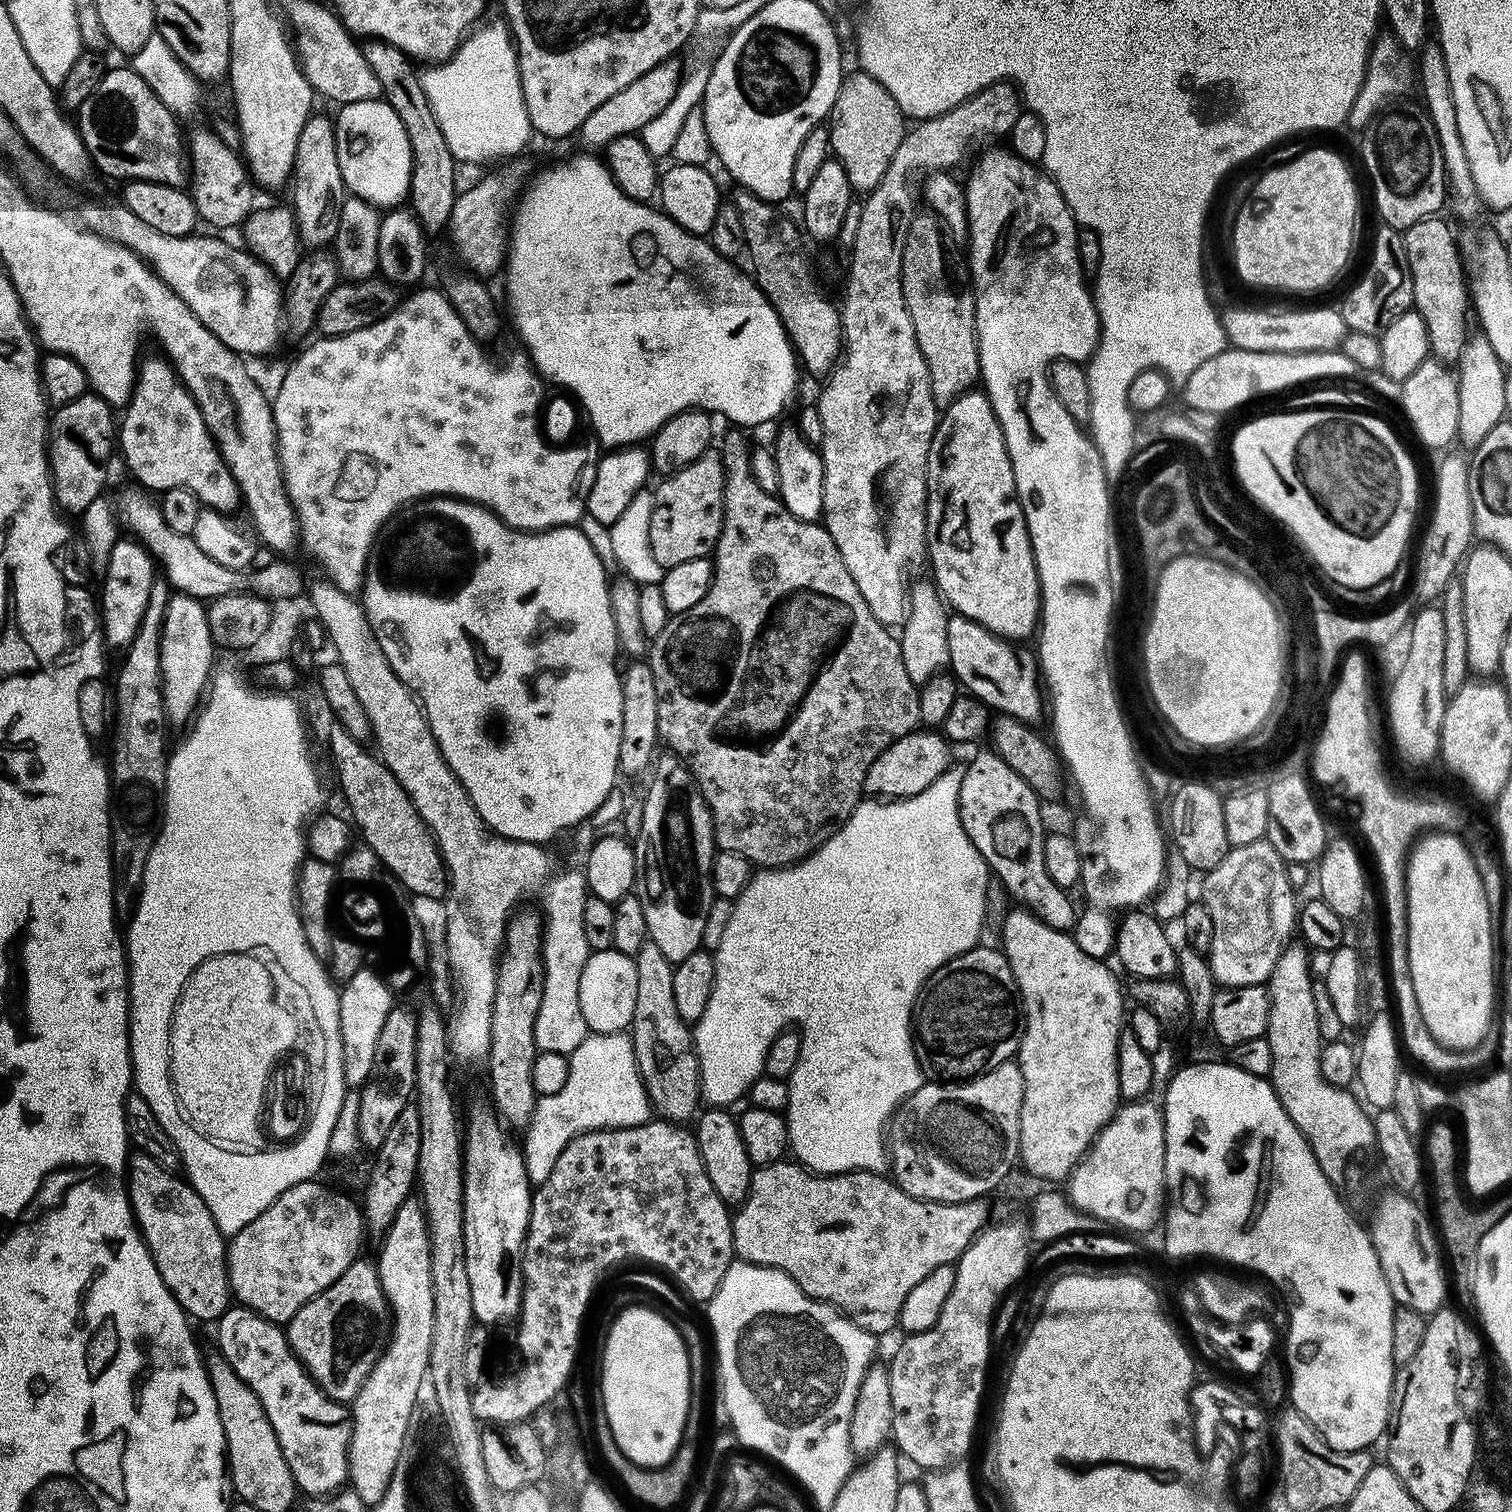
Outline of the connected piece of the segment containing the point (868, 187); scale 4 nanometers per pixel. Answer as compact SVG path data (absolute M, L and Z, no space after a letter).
M855 70L843 77L840 81L838 98L834 102L830 113L830 123L827 125L832 143L831 155L842 162L842 166L848 175L848 181L852 183L857 193L867 194L882 182L898 146L902 142L906 131L906 117L900 111L898 102L888 93L886 86L882 86L880 80L875 80L871 74L863 70Z

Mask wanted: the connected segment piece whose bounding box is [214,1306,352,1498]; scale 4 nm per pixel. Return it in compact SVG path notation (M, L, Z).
M230 1306L220 1316L218 1323L216 1324L217 1334L214 1341L215 1347L219 1353L228 1360L230 1366L234 1368L238 1377L242 1378L242 1381L246 1382L258 1399L262 1402L262 1409L266 1410L266 1416L270 1420L270 1425L274 1428L274 1434L278 1434L278 1442L282 1446L282 1454L286 1458L286 1462L290 1466L292 1476L296 1479L297 1489L301 1493L304 1492L308 1496L320 1496L316 1498L328 1498L333 1494L341 1491L349 1483L348 1479L348 1443L352 1437L352 1421L350 1419L350 1412L347 1407L341 1401L331 1400L330 1397L324 1393L316 1381L312 1379L312 1375L304 1368L304 1363L293 1354L292 1348L288 1345L288 1338L285 1329L279 1324L275 1324L274 1321L268 1320L265 1316L258 1315L254 1310L243 1306Z

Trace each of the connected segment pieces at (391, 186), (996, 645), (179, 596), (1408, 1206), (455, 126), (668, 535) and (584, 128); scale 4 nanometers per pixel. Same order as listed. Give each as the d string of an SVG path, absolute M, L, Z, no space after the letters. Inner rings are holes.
M383 98L356 101L343 105L339 111L334 121L338 166L342 170L345 189L381 210L403 205L412 187L412 151L402 118L394 114Z
M959 614L948 617L946 626L948 662L953 672L967 691L981 700L993 713L1013 716L1032 726L1046 712L1046 696L1042 691L1042 673L1035 655L1019 652L1015 643L996 636L978 622L967 620Z
M173 591L165 609L164 630L160 638L160 668L165 677L165 711L173 725L193 719L213 679L212 663L216 660L216 652L218 653L218 645L212 639L205 601L186 592Z
M1399 1190L1391 1191L1377 1202L1372 1212L1372 1245L1397 1305L1431 1314L1446 1304L1444 1295L1448 1292L1448 1284L1444 1281L1442 1248L1433 1221L1424 1217L1423 1210L1412 1201L1413 1197Z
M497 18L493 24L479 28L449 60L425 67L420 76L420 85L446 138L446 146L450 146L457 161L465 160L468 164L515 157L523 153L520 151L527 146L528 136L533 135L522 98L516 49L505 21Z
M705 450L677 468L680 469L673 476L666 477L657 486L656 493L650 499L652 513L650 514L649 548L653 551L654 558L666 570L680 566L684 562L711 557L724 525L724 466L721 453L716 450L714 452Z
M675 59L665 60L663 64L654 66L654 70L642 74L642 78L638 78L638 82L630 82L630 86L626 86L626 90L618 90L618 94L614 94L614 98L602 102L602 106L598 106L598 110L594 110L594 114L590 114L590 118L586 118L586 122L582 122L578 133L580 144L584 147L581 149L600 150L614 138L643 133L646 125L658 114L662 114L662 110L666 110L666 106L678 90L682 79L682 68L679 68L676 63Z

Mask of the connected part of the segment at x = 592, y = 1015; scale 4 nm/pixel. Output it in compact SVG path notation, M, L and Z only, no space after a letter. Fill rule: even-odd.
M616 949L593 951L579 976L579 1005L582 1016L591 1033L600 1033L604 1028L613 1028L616 1033L629 1029L632 1024L638 972L635 959Z

